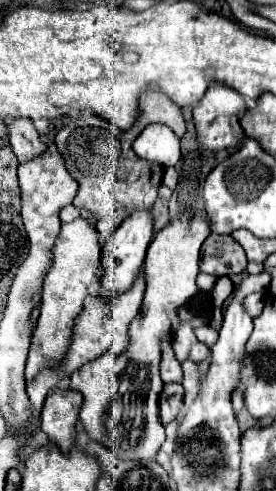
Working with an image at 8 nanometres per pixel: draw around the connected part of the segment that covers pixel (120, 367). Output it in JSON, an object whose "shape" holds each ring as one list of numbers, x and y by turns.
{"shape":[[183,213,155,235,145,259,145,295,141,311,129,325,127,349,119,355,105,351,69,377,69,389,83,395,79,419,87,437,109,447,117,459,151,461,165,441,165,429,159,419,159,393,163,389,159,377,161,339,175,335,181,327,179,309,199,293,195,283,199,273,199,249,209,233,205,213,197,217]]}

